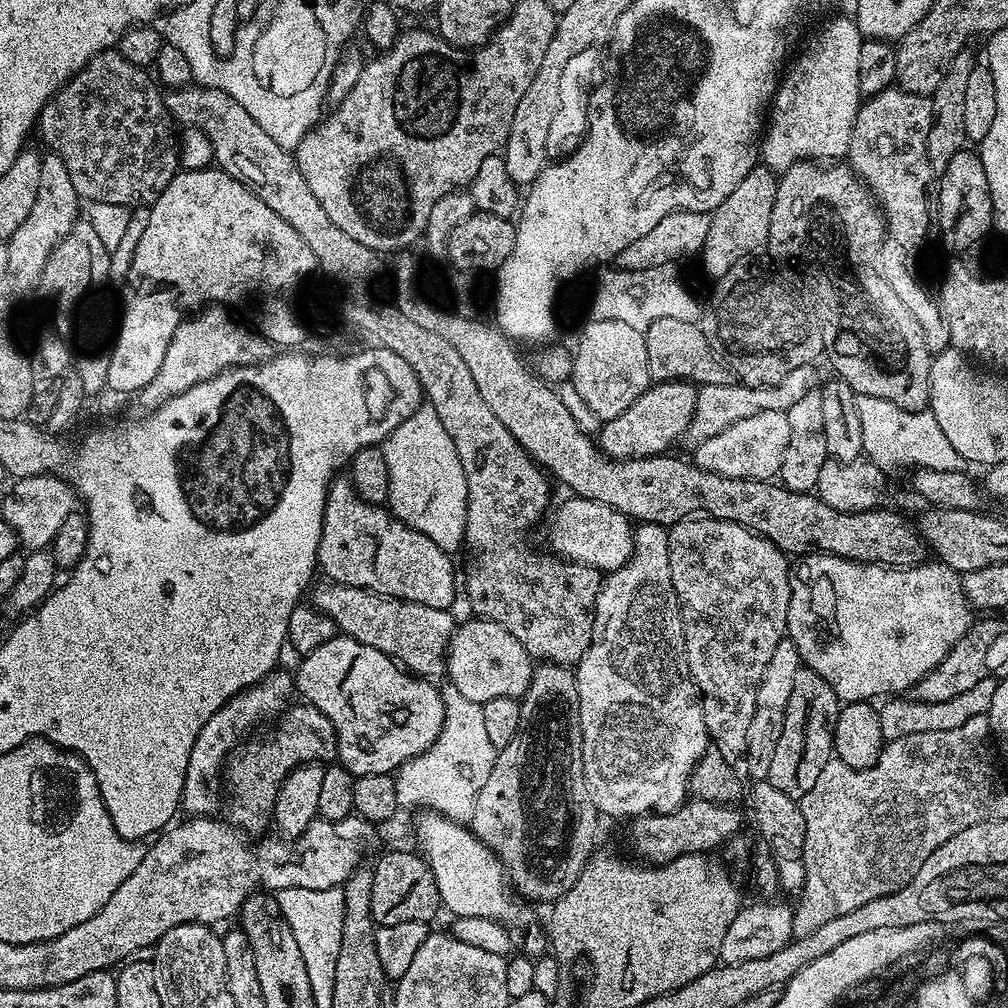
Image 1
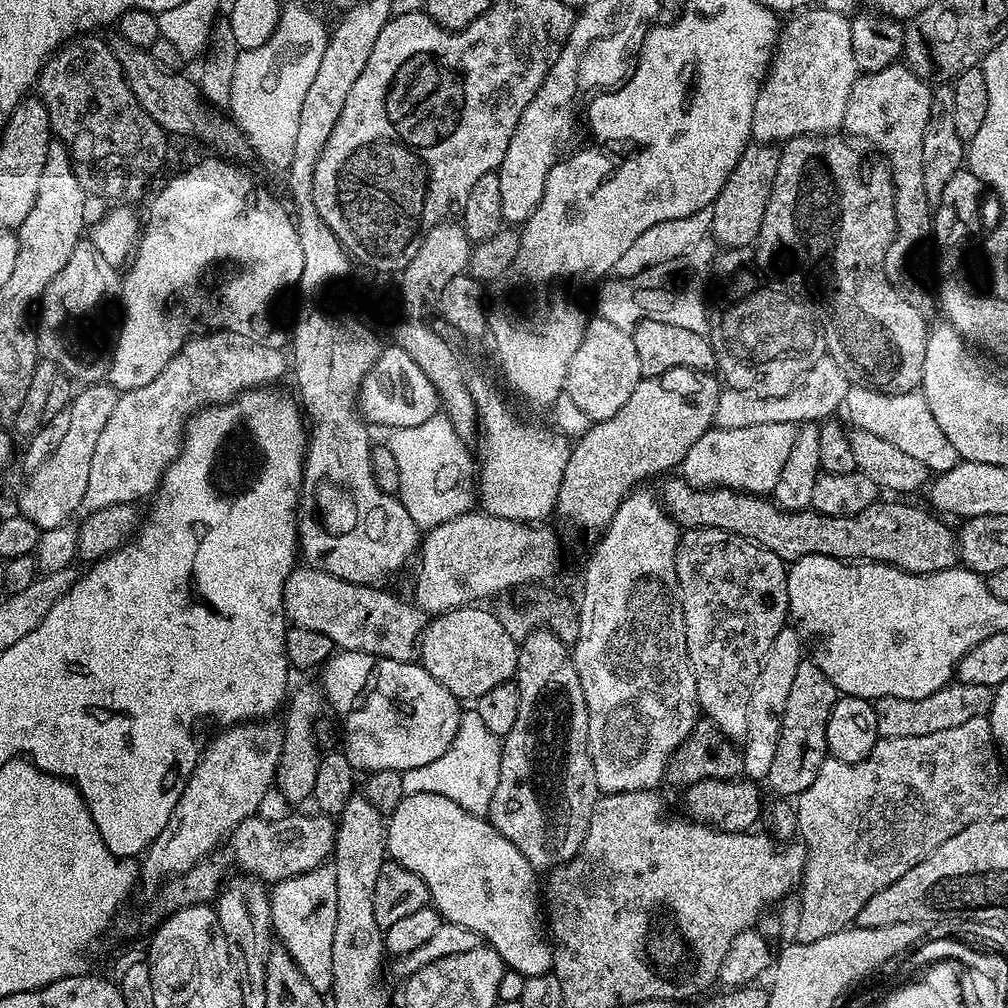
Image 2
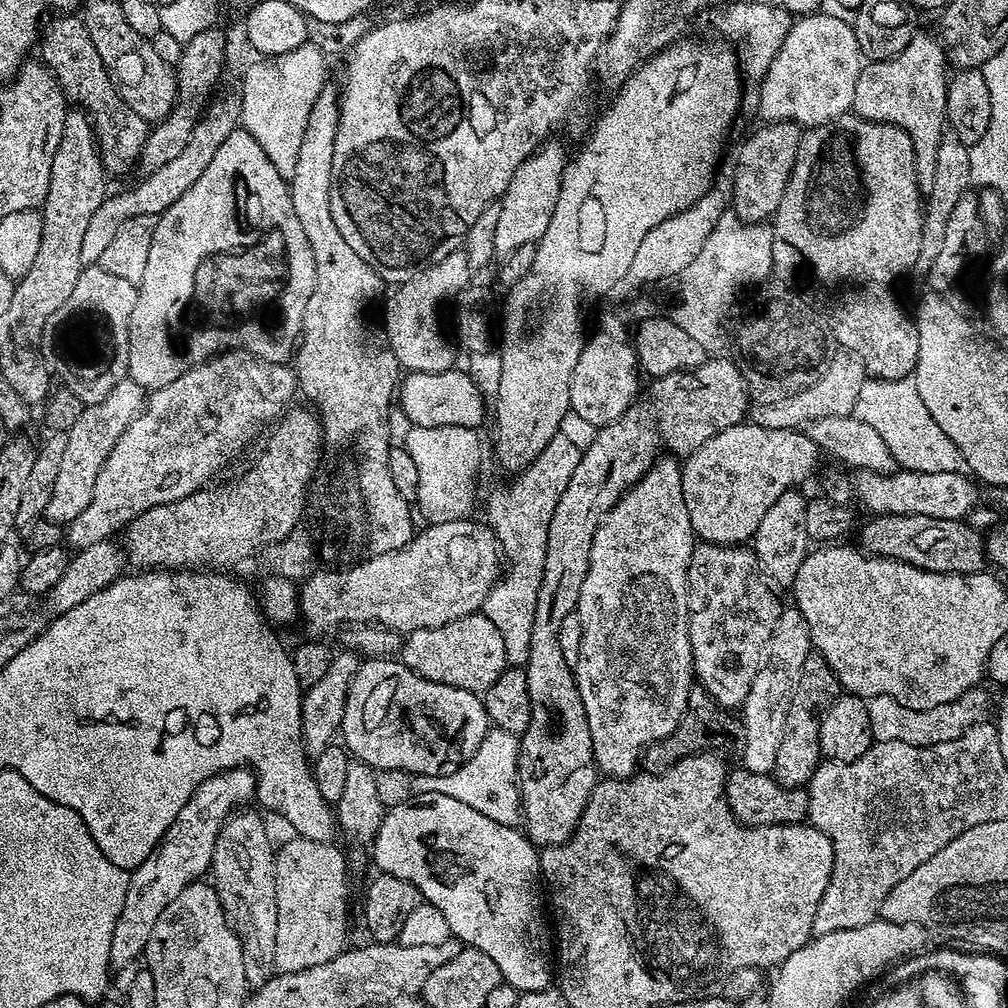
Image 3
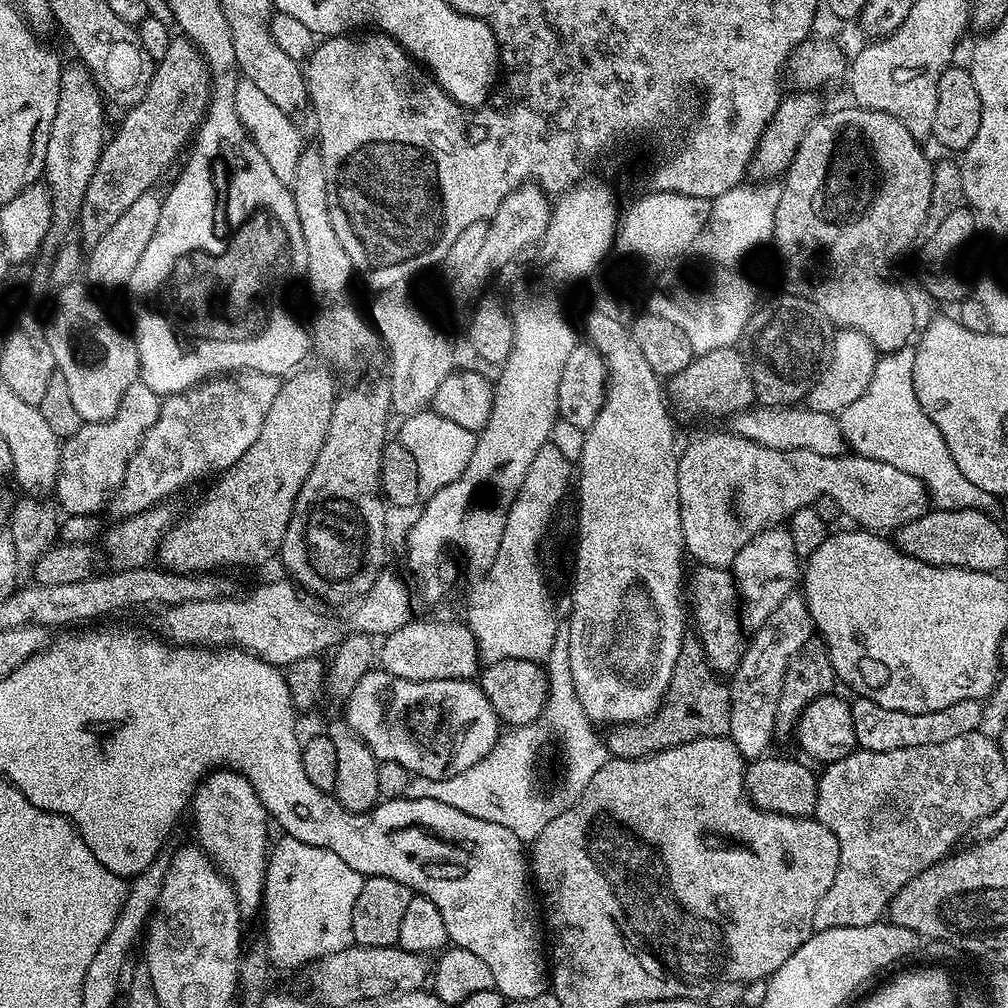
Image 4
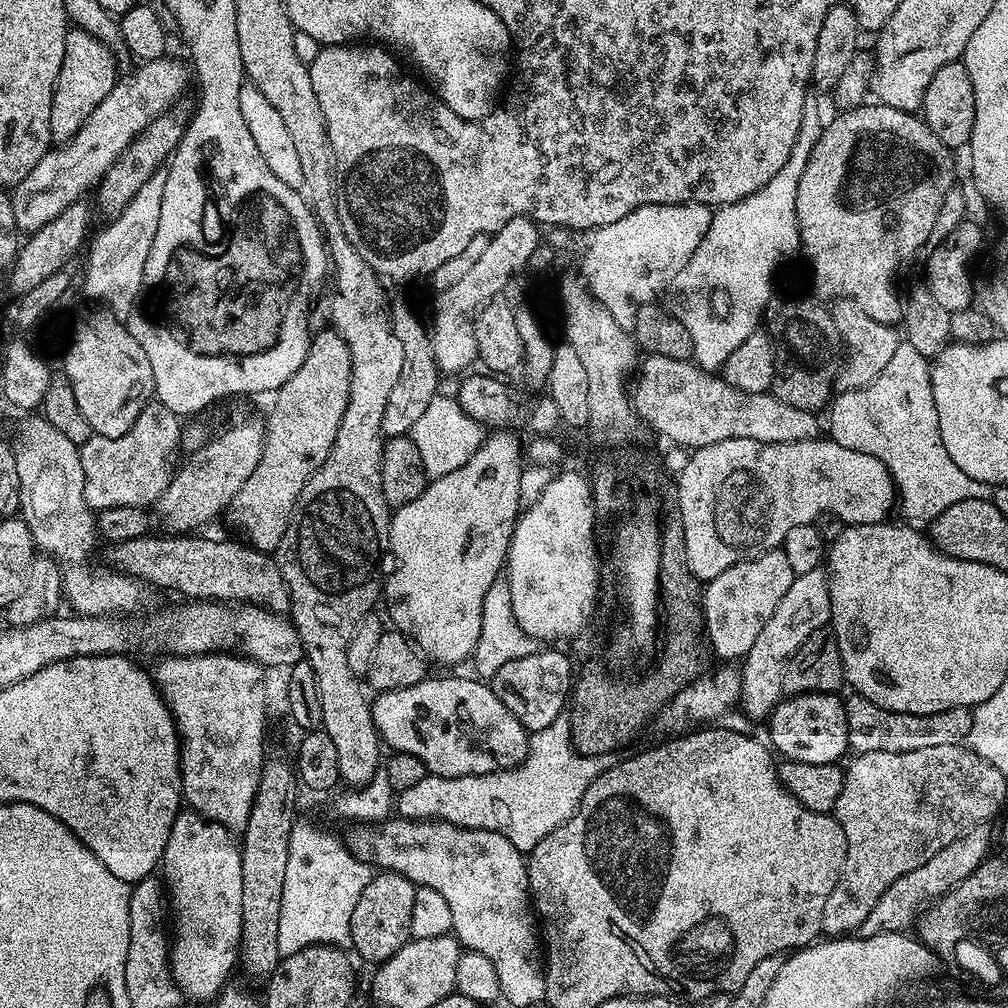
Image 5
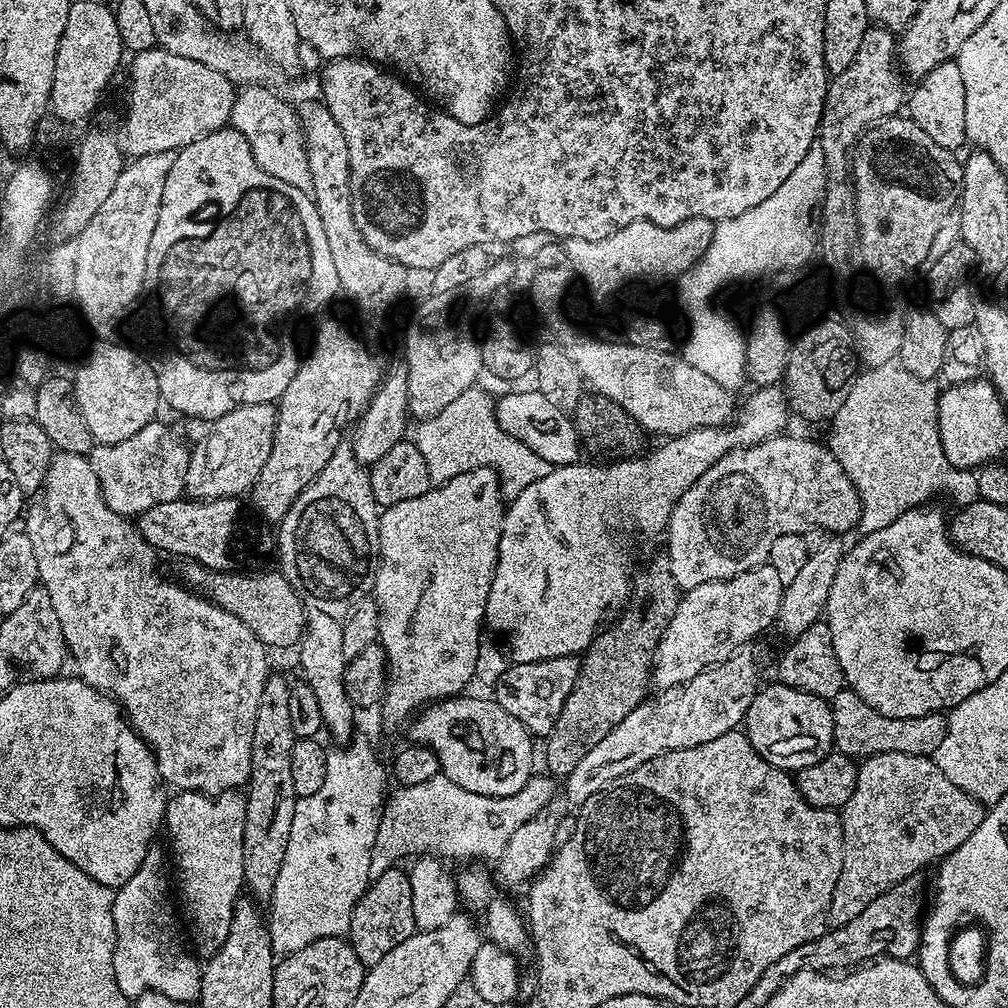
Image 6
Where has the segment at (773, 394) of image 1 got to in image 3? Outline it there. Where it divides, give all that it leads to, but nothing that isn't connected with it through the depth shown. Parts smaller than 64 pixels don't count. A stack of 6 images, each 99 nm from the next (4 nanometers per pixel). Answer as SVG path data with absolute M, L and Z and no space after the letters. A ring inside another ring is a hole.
M829 355L826 363L814 379L802 390L790 394L786 398L778 398L778 402L753 403L747 410L747 419L758 426L766 426L770 430L783 428L799 429L812 419L826 415L846 415L851 413L858 390L862 383L862 372L851 355Z

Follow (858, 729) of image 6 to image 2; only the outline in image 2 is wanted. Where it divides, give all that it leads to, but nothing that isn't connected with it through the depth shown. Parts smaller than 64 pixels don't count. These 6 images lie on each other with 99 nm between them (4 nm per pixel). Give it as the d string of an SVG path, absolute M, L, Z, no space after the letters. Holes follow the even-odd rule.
M950 682L942 690L930 694L926 698L911 700L910 698L882 698L875 701L878 730L881 737L914 738L922 734L938 734L938 730L950 730L953 726L962 726L962 722L970 722L970 718L988 716L992 710L992 688Z

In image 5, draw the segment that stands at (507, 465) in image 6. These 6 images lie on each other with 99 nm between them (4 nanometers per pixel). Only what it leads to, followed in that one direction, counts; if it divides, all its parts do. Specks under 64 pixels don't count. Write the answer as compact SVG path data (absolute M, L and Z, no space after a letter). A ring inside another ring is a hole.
M437 394L432 399L430 406L426 406L426 411L422 413L422 418L414 422L410 433L422 456L422 466L429 481L450 474L450 470L458 470L458 466L466 466L474 450L478 450L478 446L484 441L485 435L484 425L470 418L470 414L462 410L459 399L452 397L451 400L444 394Z

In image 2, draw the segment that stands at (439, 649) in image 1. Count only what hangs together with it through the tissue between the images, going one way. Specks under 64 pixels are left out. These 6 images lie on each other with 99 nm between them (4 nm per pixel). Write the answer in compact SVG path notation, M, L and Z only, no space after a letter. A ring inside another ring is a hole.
M296 566L293 567L291 574L288 575L288 581L284 584L284 615L293 625L295 625L295 627L326 634L326 638L330 638L337 649L345 652L365 652L366 654L370 654L377 658L383 658L385 660L411 661L413 657L417 655L420 635L422 635L426 627L425 613L421 612L420 609L416 607L415 603L408 602L408 604L406 604L404 601L399 600L398 597L391 596L388 592L383 592L382 589L383 587L380 586L373 586L370 584L351 584L345 580L339 580L338 578L334 578L330 574L323 572L321 568Z

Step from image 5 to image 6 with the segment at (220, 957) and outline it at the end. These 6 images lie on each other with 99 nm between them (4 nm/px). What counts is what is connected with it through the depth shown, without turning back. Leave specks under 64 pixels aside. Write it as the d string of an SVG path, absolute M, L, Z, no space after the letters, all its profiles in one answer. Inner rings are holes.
M240 790L219 794L177 791L175 795L169 799L164 811L164 824L166 832L168 828L168 840L172 843L170 856L176 859L174 872L180 875L184 908L196 931L195 951L207 958L219 950L222 942L226 942L236 902L241 899L245 887L246 796Z

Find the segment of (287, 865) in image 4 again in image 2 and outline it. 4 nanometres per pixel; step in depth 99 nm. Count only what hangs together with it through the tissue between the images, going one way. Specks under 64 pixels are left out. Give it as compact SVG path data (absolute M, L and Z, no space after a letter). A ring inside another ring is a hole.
M321 866L306 874L277 880L270 892L272 927L279 943L294 958L298 970L306 974L310 986L322 994L327 993L332 986L334 922L338 922L337 894L331 866Z

